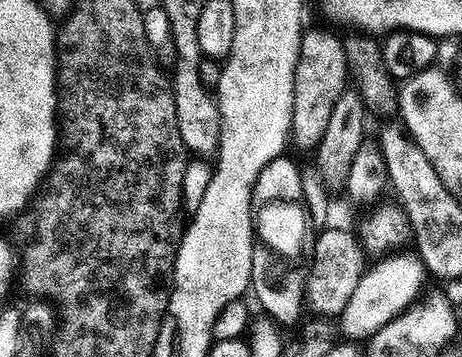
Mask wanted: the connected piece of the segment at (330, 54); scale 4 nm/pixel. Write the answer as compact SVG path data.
M329 32L301 33L301 49L295 66L295 102L293 103L292 143L301 148L316 149L327 130L331 112L335 109L341 95L347 90L346 82L350 79L347 55L344 53L342 37L332 36Z

